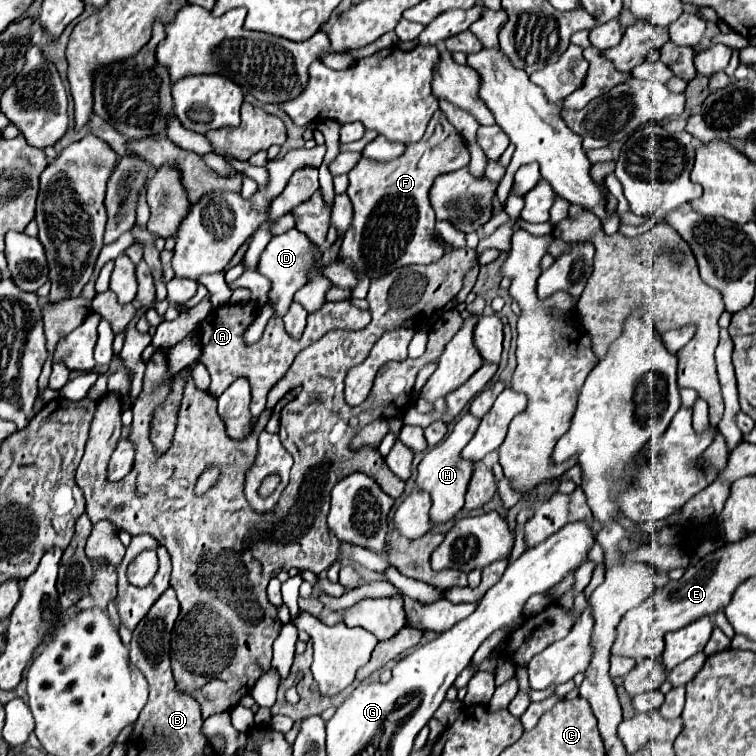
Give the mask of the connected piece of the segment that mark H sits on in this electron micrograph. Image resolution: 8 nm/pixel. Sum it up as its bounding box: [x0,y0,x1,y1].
[417,412,479,524]

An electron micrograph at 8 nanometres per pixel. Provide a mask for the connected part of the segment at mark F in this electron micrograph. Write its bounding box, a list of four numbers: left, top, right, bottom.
[339,110,469,278]

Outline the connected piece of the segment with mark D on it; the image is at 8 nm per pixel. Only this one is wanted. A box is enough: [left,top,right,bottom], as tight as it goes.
[257,228,319,316]

